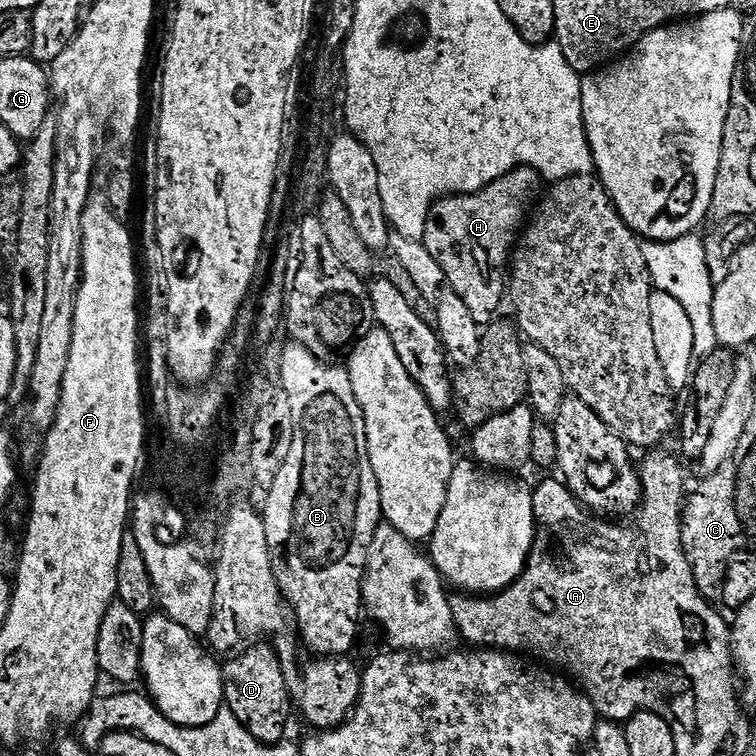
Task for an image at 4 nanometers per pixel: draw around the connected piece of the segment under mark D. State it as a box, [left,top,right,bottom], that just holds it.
[223,642,292,744]

